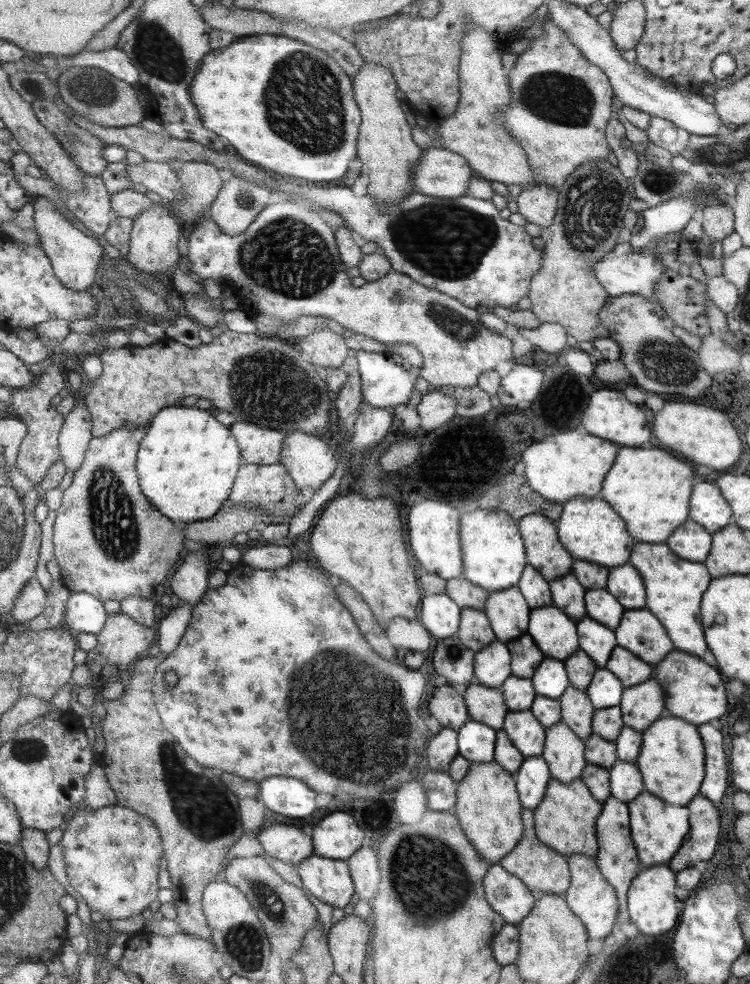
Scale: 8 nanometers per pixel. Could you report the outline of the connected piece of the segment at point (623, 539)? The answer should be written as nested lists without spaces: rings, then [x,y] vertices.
[[[577,496],[562,503],[561,506],[561,514],[556,522],[557,537],[573,556],[591,564],[605,566],[608,570],[628,562],[633,540],[625,532],[623,520],[607,506],[607,502],[599,496]]]

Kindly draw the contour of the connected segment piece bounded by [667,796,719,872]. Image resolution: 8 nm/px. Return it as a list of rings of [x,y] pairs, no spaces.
[[[697,796],[689,808],[689,836],[667,865],[673,872],[693,866],[697,860],[709,860],[719,838],[719,816],[709,800]]]

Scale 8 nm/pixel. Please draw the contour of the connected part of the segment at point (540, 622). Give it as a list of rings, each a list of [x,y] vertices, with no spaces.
[[[555,605],[532,609],[528,634],[536,641],[544,658],[564,661],[579,650],[576,622]]]

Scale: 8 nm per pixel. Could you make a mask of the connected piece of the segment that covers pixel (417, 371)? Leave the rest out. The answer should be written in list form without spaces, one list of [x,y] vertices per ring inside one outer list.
[[[359,351],[354,354],[362,376],[365,403],[391,411],[409,402],[417,378],[423,376],[423,367],[407,370],[381,353]]]

